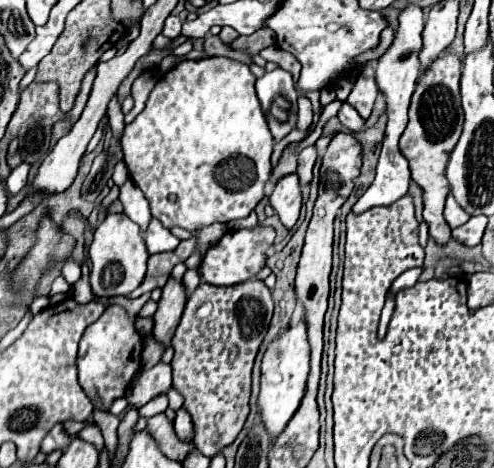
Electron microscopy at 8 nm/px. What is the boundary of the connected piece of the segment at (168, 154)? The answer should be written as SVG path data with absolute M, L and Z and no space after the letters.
M209 58L209 60L185 60L179 66L175 66L173 70L169 70L153 88L153 92L149 94L143 112L129 124L125 126L123 138L121 138L121 146L123 146L123 154L125 154L125 164L129 170L131 180L141 188L141 192L145 194L145 198L149 200L149 208L151 208L151 216L157 218L165 228L173 228L173 226L181 226L185 230L199 230L203 226L209 226L213 222L231 222L231 220L239 220L239 218L247 218L255 206L259 204L259 200L263 198L263 188L265 182L271 176L271 152L273 152L273 136L267 128L265 122L265 114L261 110L261 104L257 100L255 94L255 76L251 74L249 66L231 58Z

